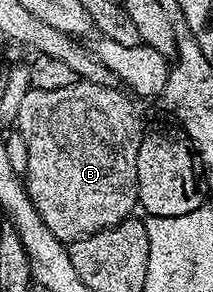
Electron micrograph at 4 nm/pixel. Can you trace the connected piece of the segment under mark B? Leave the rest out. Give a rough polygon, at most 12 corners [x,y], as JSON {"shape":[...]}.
{"shape":[[32,88],[26,191],[69,244],[139,205],[135,99]]}

